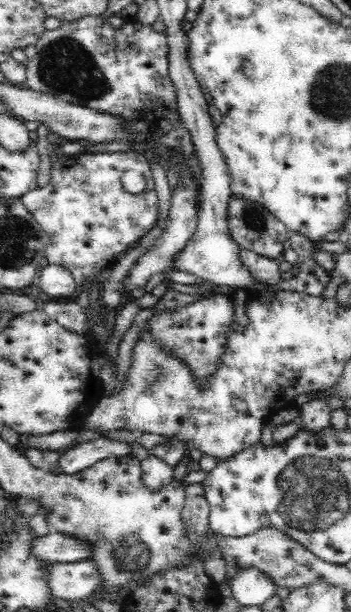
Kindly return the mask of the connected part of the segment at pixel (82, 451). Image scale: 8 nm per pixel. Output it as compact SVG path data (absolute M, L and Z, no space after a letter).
M103 437L95 442L74 444L65 449L54 463L56 470L66 475L81 472L81 469L89 468L90 464L101 460L101 457L115 455L125 457L131 454L131 446L127 443L108 440Z

